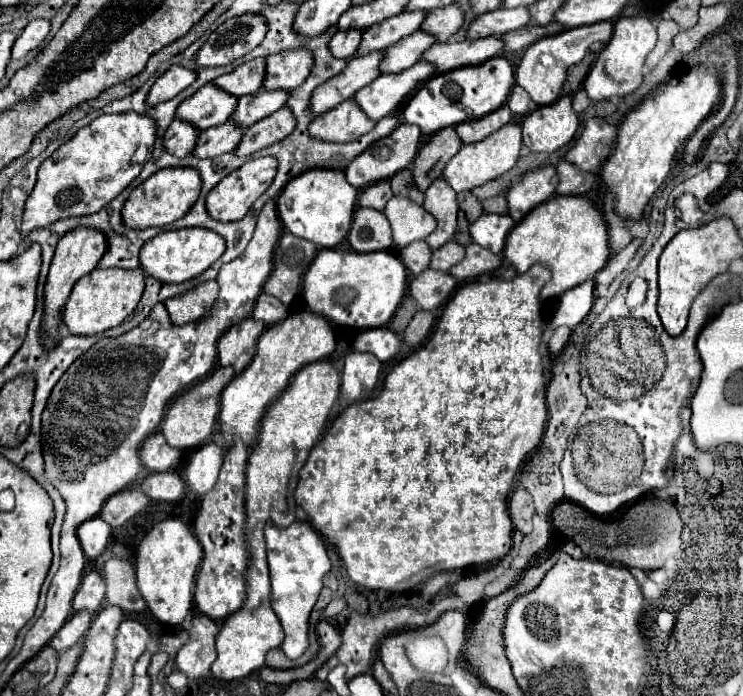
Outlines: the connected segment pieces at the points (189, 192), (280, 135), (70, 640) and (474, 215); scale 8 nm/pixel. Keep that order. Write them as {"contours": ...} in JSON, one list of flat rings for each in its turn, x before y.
{"contours":[[[166,168,138,184,122,208,122,222,128,230,144,230,152,226,168,226,180,220,200,194,200,176,192,168]],[[280,108,272,116,266,116,264,120,256,122,244,132,238,148,234,150,234,156,248,158,262,148,268,148,270,144,284,140,288,134,292,134,294,126,296,126,296,120,292,112,288,108]],[[76,612,70,620,66,620,66,624,56,632,56,636,50,640,50,648,54,648,58,654,64,652,66,648,78,644,78,640,86,634,86,630,90,628,92,622,92,614,90,612]],[[470,192,458,194,458,206,460,206,460,210,466,212,468,222,474,222,474,220,478,220,478,216,482,216,482,204]]]}

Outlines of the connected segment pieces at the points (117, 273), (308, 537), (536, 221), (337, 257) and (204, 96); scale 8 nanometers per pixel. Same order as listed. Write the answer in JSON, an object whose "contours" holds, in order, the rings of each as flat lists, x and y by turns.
{"contours":[[[96,268,74,284,72,294,62,312,64,326,72,336,102,334,104,330,122,324,130,314,134,314,134,308,140,302,142,292,144,292,144,274,140,268,130,272,122,268,110,268,110,270]],[[272,520,266,524,264,530,266,536,266,554,268,554,268,568,270,568,270,580,272,580,272,608,280,618,280,624,284,628,284,642,282,642,282,650,288,658,298,658,306,652,308,648,308,618,310,612,318,600,318,594,322,590,322,578,324,574,330,570,330,558,326,554,322,536,312,528,310,522,302,522,296,520,294,524,286,526,286,528,278,528]],[[552,196,512,228,504,256,518,274,536,262,546,264,552,270,552,278,542,288,540,298,556,298,574,288,574,284,594,278,608,264,610,244,606,244,606,224,602,224,602,216,598,216,598,210,584,196]],[[320,250,302,278,302,296,310,312,328,318,328,322,334,326,380,328,386,326,394,316,406,290,406,278,408,276,404,264,392,252,358,254,358,252,340,252,340,250]],[[206,84,176,108,176,118,190,120,194,128,206,130,226,122,230,112,236,108,236,102,238,98,232,94,222,92,214,84]]]}

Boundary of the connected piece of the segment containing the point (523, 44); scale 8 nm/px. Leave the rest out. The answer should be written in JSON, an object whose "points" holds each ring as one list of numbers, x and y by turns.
{"points":[[552,22,548,26,522,26,516,32,508,32,504,36,500,36,500,40,504,42,502,54,510,54,510,52,524,50,530,44,534,44,536,40,540,40,544,36,550,36,550,34,556,34,560,30,564,30,564,28,560,24,556,24,556,22]]}

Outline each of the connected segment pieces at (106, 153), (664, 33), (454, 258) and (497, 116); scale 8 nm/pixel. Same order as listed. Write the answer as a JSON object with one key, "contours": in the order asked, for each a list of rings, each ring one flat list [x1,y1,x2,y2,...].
{"contours":[[[136,112,102,114,92,124,80,128,48,160,42,162,36,186,24,206,22,236,26,238,32,230,46,228,58,220,94,214,112,202,140,174,144,162,136,160,136,150,142,146,152,152,154,136,154,120]],[[660,20,658,24,658,42,656,42,656,48,648,54,646,58,646,66,648,68,654,68,658,64,658,60,672,48,672,38,678,34,678,26,676,22,672,20]],[[454,240,444,244,442,248,434,250,432,260,430,260,430,268,440,270,440,272,448,272,454,264,458,264,464,258,464,246,456,244]],[[502,106,478,120,468,120,458,124,454,130,458,132,458,138,462,140,462,144,472,144,472,142,480,142,486,136,490,136,492,132,496,132,498,128,502,128,504,124,508,124,512,118,512,112,508,106]]]}

